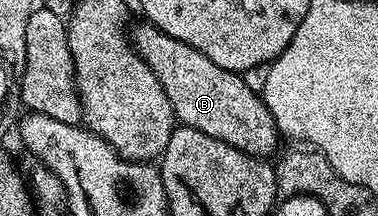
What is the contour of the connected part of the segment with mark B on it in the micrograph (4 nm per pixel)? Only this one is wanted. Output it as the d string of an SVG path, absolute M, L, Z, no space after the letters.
M140 24L134 29L132 26L132 47L143 64L155 71L155 79L159 79L159 87L163 87L171 103L174 118L181 125L203 131L203 135L211 135L211 139L223 139L223 143L247 155L272 158L279 134L275 119L260 92L252 89L242 74L232 73L211 63L203 51L195 51L195 47L167 35L159 27Z

